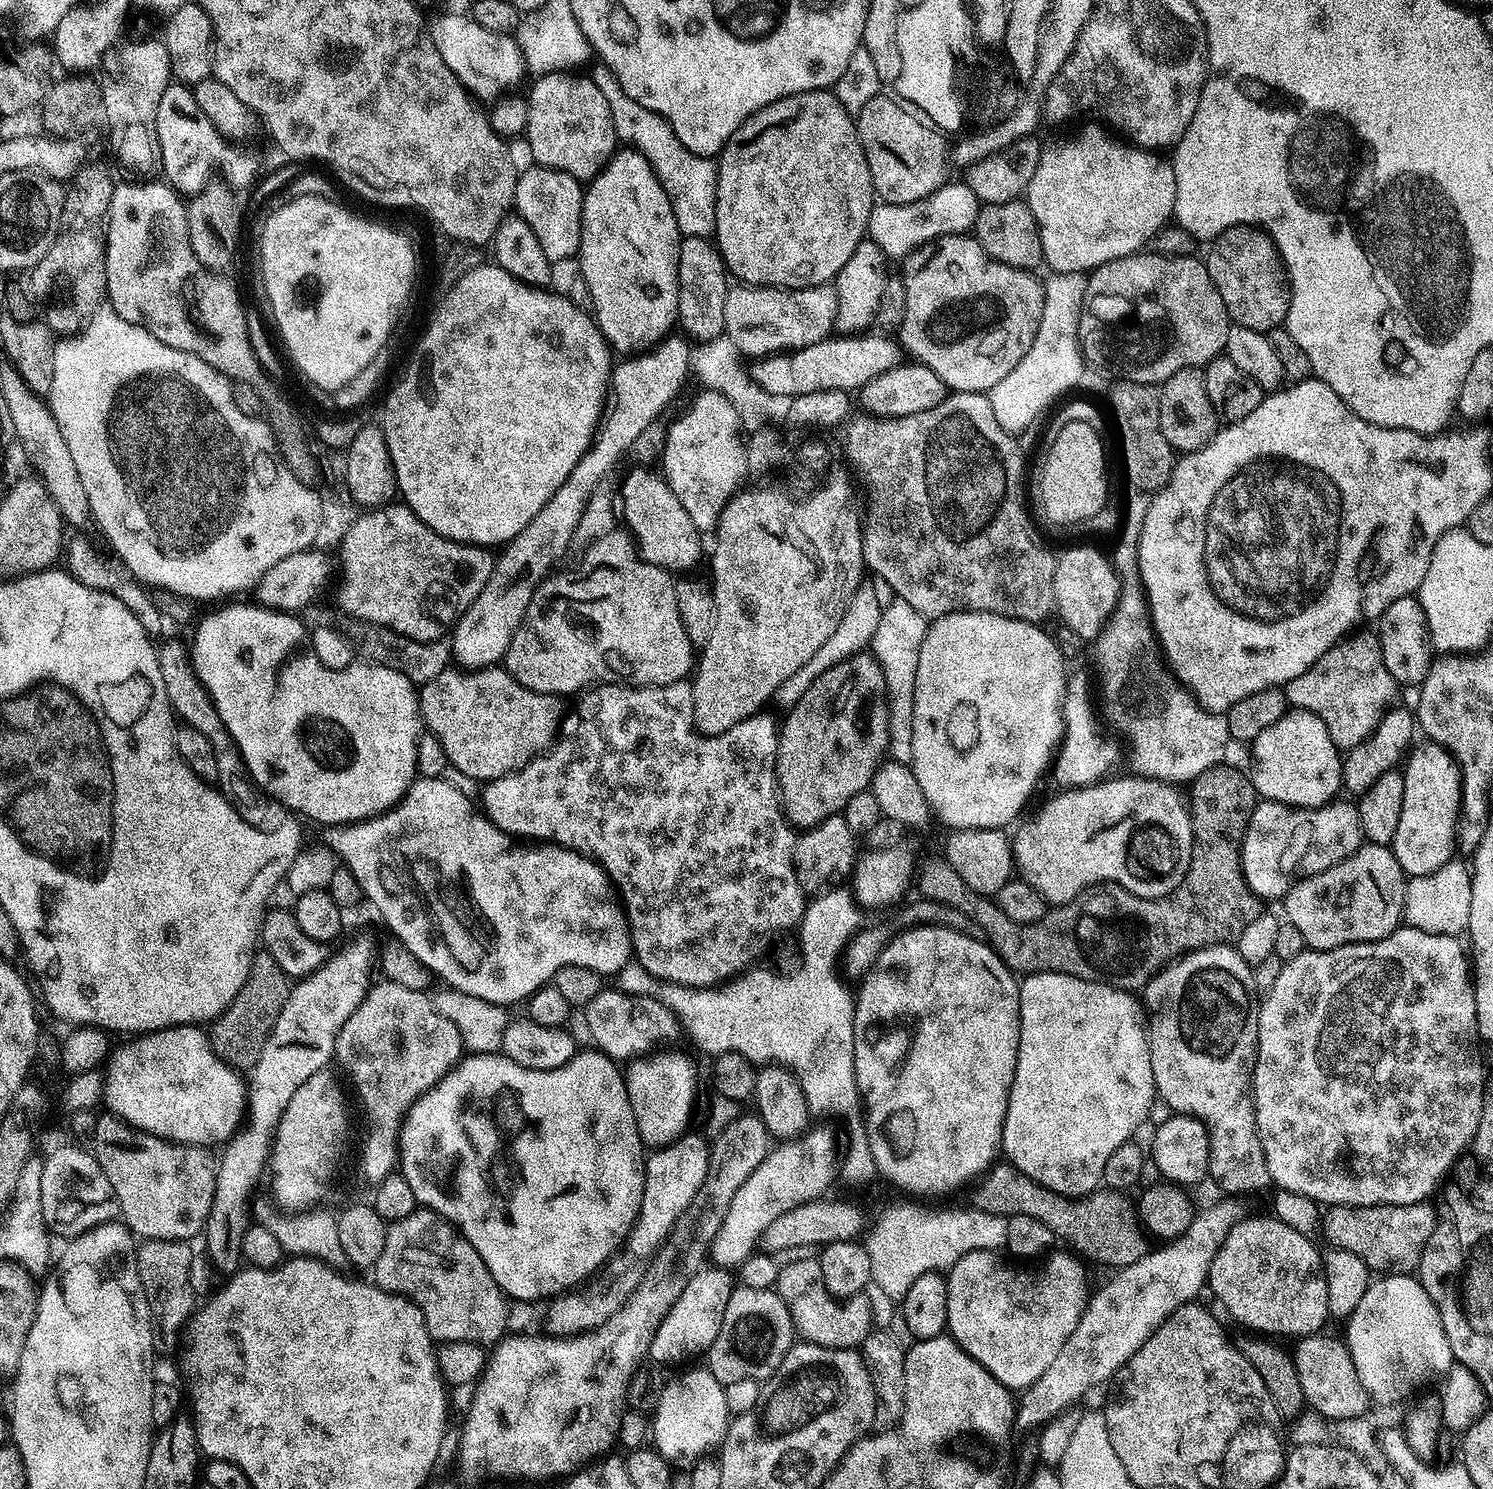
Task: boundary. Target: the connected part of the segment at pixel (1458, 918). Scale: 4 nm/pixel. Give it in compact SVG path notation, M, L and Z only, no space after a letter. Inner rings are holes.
M1453 858L1430 874L1411 877L1404 890L1402 920L1407 927L1426 934L1459 937L1470 922L1472 874L1467 863Z

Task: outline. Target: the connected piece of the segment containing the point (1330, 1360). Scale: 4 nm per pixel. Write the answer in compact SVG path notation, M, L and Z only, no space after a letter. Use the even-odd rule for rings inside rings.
M1324 1335L1306 1336L1295 1341L1294 1359L1307 1407L1321 1412L1329 1422L1362 1418L1373 1407L1373 1397L1368 1396L1366 1387L1362 1386L1360 1372L1354 1370L1354 1362L1343 1339Z

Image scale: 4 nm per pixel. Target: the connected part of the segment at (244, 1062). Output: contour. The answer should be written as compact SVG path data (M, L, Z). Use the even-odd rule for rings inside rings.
M265 950L257 951L252 957L250 974L242 990L238 990L230 1006L226 1006L226 1010L211 1021L210 1039L214 1054L218 1054L218 1058L225 1060L234 1069L251 1070L274 1030L278 1016L282 1014L289 991L290 979L271 954Z

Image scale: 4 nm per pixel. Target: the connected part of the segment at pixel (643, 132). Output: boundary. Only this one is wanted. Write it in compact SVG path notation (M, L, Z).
M596 62L591 65L591 68L590 78L594 82L594 86L598 86L598 90L602 90L602 95L606 97L606 106L610 106L610 118L614 118L614 130L616 131L617 141L623 142L628 146L633 146L637 151L643 153L645 158L650 162L654 174L660 179L662 186L666 190L666 194L670 198L670 206L674 210L674 218L678 222L678 230L681 237L711 237L716 231L717 161L686 150L686 146L682 146L682 142L678 142L678 138L670 125L658 114L654 114L654 110L646 110L646 106L638 106L638 102L634 102L629 98L622 90L622 86L618 86L618 78L614 78L612 71L604 64Z

